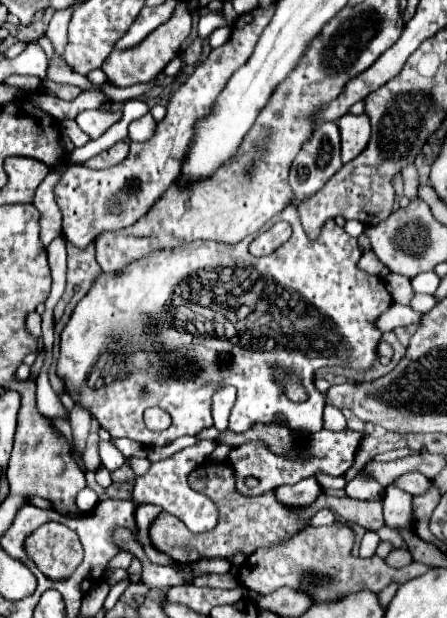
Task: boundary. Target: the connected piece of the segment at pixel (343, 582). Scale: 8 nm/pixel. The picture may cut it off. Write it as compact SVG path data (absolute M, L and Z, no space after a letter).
M340 521L328 527L308 527L306 531L294 535L294 539L278 547L268 547L268 549L256 551L256 555L250 555L240 567L238 581L240 585L262 595L288 585L298 591L306 591L308 595L314 597L314 601L330 601L330 599L338 599L342 595L362 591L362 589L380 593L392 581L402 585L430 569L420 563L410 563L408 567L392 569L386 565L384 559L376 555L368 559L352 557L350 551L354 547L354 537L356 537L354 531L346 523L340 523Z

